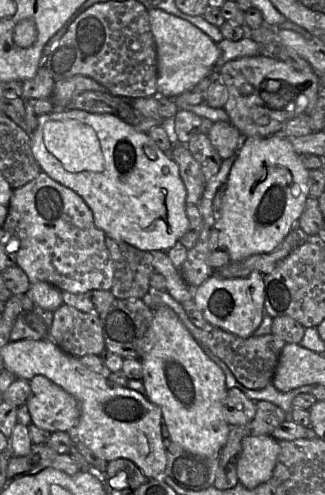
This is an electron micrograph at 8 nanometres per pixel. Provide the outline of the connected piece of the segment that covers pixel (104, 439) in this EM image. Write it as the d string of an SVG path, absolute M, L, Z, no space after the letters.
M48 330L48 336L46 338L43 338L41 340L19 340L19 341L14 341L14 342L9 342L5 346L2 347L1 349L1 357L4 363L4 368L14 374L17 378L20 379L25 379L25 380L30 380L36 375L43 375L46 378L48 378L50 381L53 383L57 384L60 386L62 389L64 389L66 392L74 396L79 404L80 404L80 410L81 410L81 415L79 418L79 422L75 427L76 431L76 437L78 438L79 441L81 441L83 444L85 444L88 448L90 448L94 453L96 453L100 458L106 460L106 461L112 461L115 459L119 458L125 458L129 459L132 462L134 462L143 472L143 474L148 478L148 479L161 479L161 475L164 473L165 468L166 468L166 463L167 463L167 457L166 457L166 450L165 446L163 443L163 437L161 433L161 424L163 421L163 416L161 409L152 403L148 397L147 394L146 396L143 396L139 392L132 390L128 387L121 387L113 382L111 382L109 379L104 378L98 373L95 373L88 369L85 365L83 365L79 358L80 357L74 357L72 355L69 355L65 353L58 345L56 345L50 338L49 338L49 330Z

